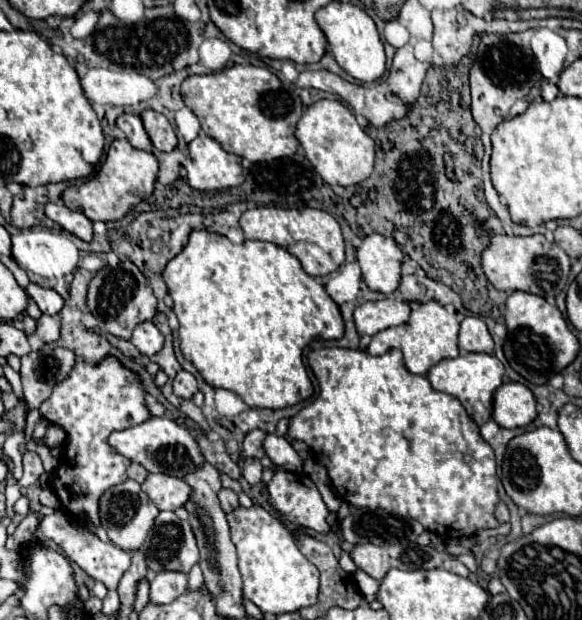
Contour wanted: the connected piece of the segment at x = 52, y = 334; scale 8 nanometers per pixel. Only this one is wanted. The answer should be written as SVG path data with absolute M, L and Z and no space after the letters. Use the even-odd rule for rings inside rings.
M41 316L37 320L37 330L35 334L43 340L43 342L55 342L59 338L59 316Z

